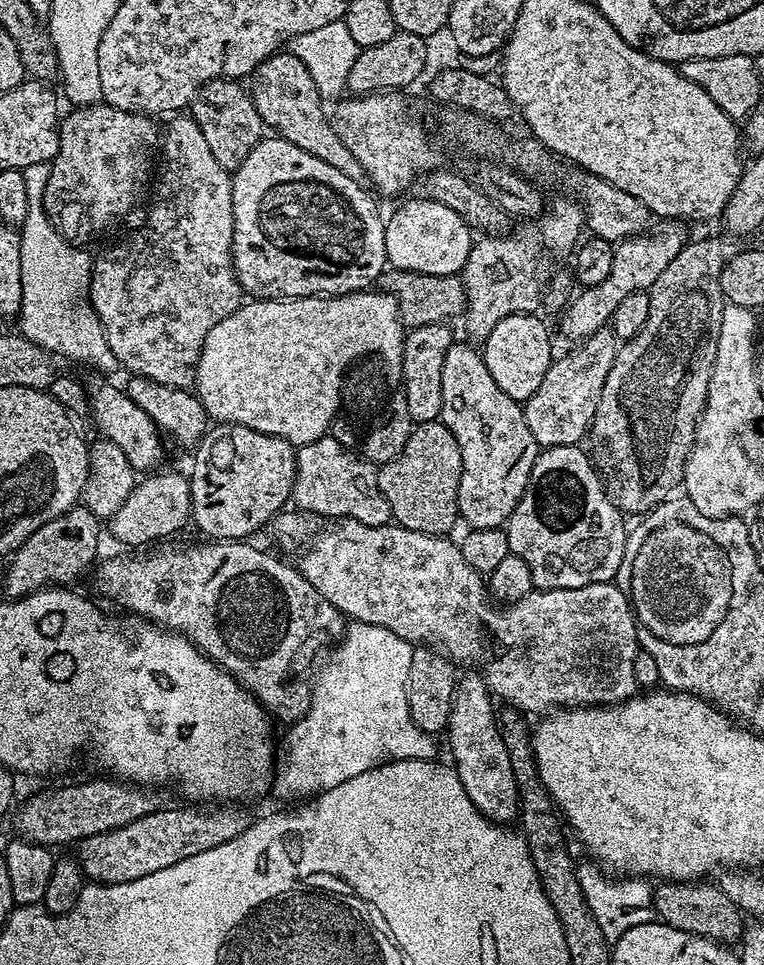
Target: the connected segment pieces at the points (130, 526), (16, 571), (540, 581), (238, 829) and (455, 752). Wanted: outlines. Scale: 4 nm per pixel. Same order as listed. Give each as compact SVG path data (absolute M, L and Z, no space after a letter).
M166 472L141 479L122 504L121 509L109 517L108 524L113 536L126 546L147 547L182 529L191 519L191 486L187 475Z
M83 506L71 508L58 518L38 526L22 546L11 553L7 561L8 573L4 576L3 595L8 598L26 596L49 586L72 586L84 571L97 563L96 551L100 548L101 517Z
M580 444L554 446L537 451L536 461L518 506L506 525L511 555L522 558L530 566L533 589L558 590L591 584L607 584L617 579L620 567L625 567L624 551L628 548L628 532L624 529L625 513L608 497L596 465Z
M244 806L188 807L192 808L161 807L126 826L79 841L78 863L85 877L98 884L134 882L134 878L146 878L146 874L154 874L154 870L166 870L166 866L174 866L174 862L182 862L182 858L202 854L202 850L214 850L214 846L238 838L250 823Z
M479 674L461 675L456 685L456 697L452 699L446 737L452 747L451 763L462 782L462 790L470 794L470 802L474 802L492 823L507 825L517 819L520 795L514 766L510 766L510 754L506 754L506 742L502 742L498 712L495 707L492 709L492 703L494 697Z

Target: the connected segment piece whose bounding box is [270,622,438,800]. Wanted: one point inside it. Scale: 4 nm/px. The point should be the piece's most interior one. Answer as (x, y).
(359, 717)

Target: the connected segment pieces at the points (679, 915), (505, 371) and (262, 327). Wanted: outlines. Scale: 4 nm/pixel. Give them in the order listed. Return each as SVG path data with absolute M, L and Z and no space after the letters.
M664 882L654 892L654 912L663 923L674 926L683 932L698 934L715 944L732 946L741 939L746 925L745 913L740 911L726 894L712 882Z
M514 314L502 318L494 330L482 341L482 355L486 362L486 370L490 370L490 378L502 390L502 394L510 394L510 398L521 402L528 400L534 390L546 378L546 370L552 365L554 351L552 340L548 337L548 328L536 314Z
M383 290L347 292L345 296L294 296L279 300L252 298L247 302L241 303L240 307L234 309L226 318L222 318L222 322L218 322L218 326L214 326L214 330L210 330L206 334L200 357L196 363L194 391L200 397L202 406L207 410L209 417L213 421L222 424L241 424L250 430L258 430L262 434L270 434L271 436L288 440L293 446L309 444L326 435L329 429L333 427L332 419L337 419L336 384L340 384L340 368L344 368L344 364L348 364L348 360L352 360L352 356L357 356L361 352L372 351L373 348L380 348L381 351L387 353L391 352L392 357L396 358L402 354L404 349L405 335L406 325L400 321L398 302L388 292Z

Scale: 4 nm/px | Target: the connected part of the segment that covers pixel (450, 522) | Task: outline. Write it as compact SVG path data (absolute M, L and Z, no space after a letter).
M440 420L416 424L406 446L402 446L402 454L379 465L376 477L386 502L390 502L392 520L401 528L409 528L431 536L442 536L451 533L451 528L458 524L458 482L462 478L462 450L458 450L454 434L450 434L448 427Z

